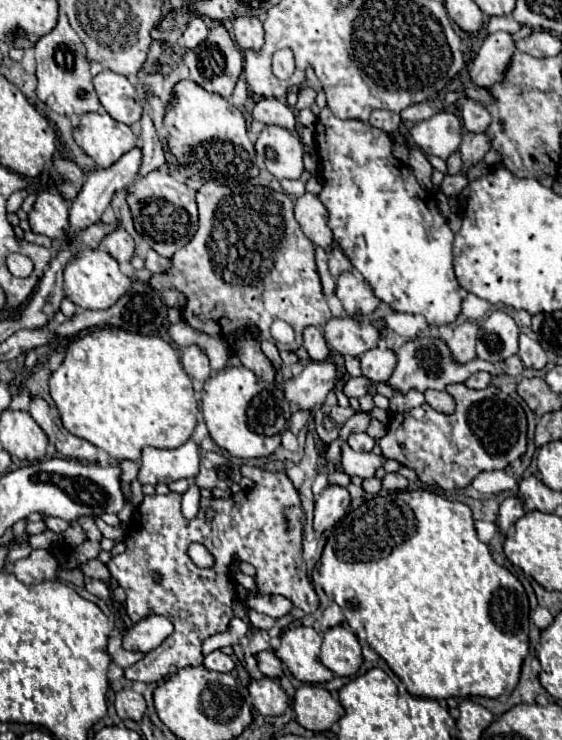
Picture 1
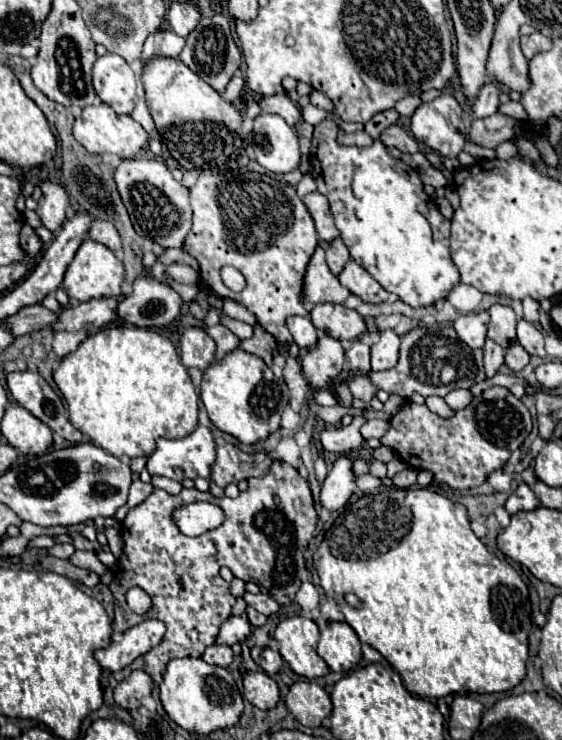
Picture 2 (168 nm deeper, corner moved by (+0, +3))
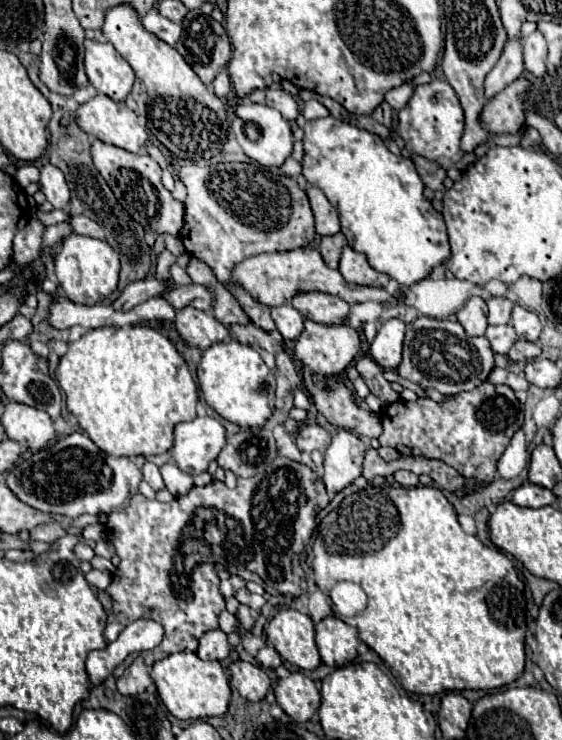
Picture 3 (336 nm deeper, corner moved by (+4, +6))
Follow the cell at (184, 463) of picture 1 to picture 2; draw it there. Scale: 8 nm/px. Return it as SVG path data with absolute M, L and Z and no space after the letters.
M198 426L180 440L160 438L146 468L150 476L166 476L182 482L184 478L208 478L214 458L214 438L208 428Z

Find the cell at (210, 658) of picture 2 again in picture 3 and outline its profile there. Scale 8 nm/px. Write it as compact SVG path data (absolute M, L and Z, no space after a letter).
M212 629L212 631L206 631L202 637L200 637L200 645L198 645L198 657L204 659L204 661L210 661L210 659L216 659L216 661L222 661L228 657L230 653L230 645L228 645L228 637L224 631L220 629Z

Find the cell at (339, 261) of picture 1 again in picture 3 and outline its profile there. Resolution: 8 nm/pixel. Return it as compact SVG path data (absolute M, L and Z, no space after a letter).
M342 233L332 235L332 237L322 237L320 253L322 253L322 257L324 257L324 261L330 269L338 269L338 261L340 261L344 243L346 243L346 239L344 239Z

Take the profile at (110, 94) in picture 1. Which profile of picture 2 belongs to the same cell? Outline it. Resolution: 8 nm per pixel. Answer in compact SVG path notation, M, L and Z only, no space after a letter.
M106 54L94 62L94 90L102 102L118 114L132 114L138 102L136 76L118 54Z

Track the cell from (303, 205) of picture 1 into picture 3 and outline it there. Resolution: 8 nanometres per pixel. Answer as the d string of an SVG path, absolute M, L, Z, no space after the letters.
M308 187L306 193L310 197L310 205L312 205L312 211L314 211L314 217L316 217L316 233L318 235L336 235L336 233L340 233L338 211L336 211L336 207L330 205L326 195L316 187Z

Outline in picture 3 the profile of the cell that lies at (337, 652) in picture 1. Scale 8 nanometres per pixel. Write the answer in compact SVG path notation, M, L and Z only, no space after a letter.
M326 617L316 625L316 645L322 663L336 669L356 659L358 629L346 625L338 617Z

